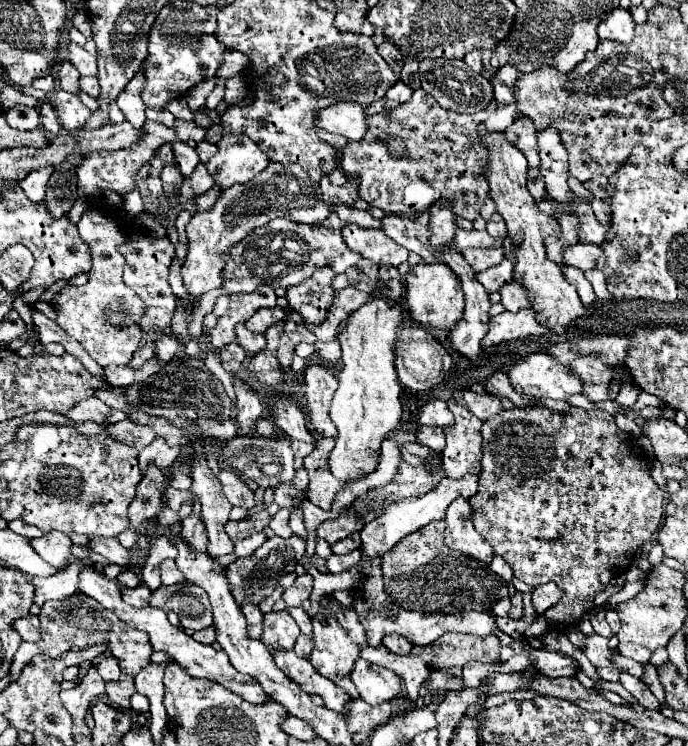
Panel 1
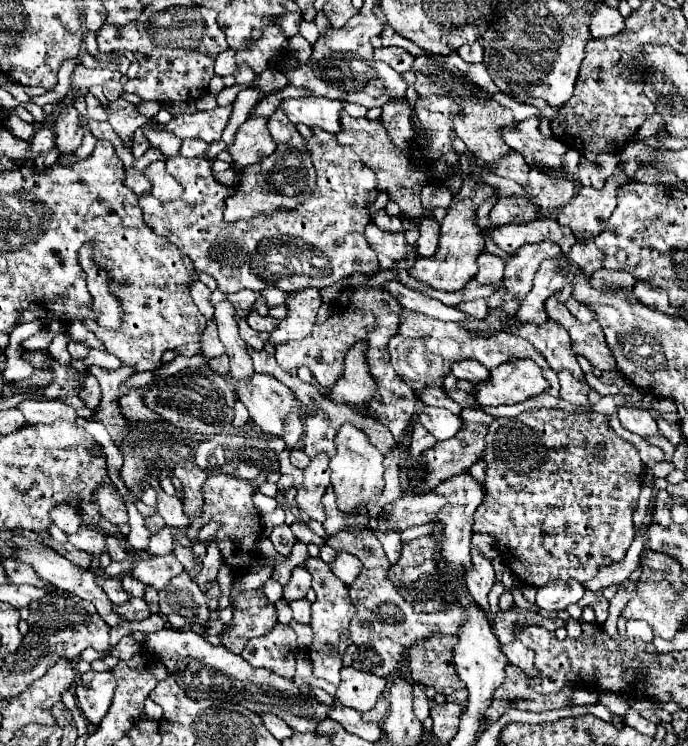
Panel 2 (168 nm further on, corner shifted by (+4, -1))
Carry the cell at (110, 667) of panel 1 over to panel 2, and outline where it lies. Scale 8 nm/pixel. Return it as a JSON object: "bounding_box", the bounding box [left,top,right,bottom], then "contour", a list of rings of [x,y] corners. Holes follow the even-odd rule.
{"bounding_box":[75,671,115,725],"contour":[[[89,671],[79,677],[75,695],[77,695],[79,707],[89,723],[93,723],[93,725],[101,723],[101,719],[105,717],[105,713],[109,709],[113,689],[115,689],[115,679],[113,679],[113,673],[109,673],[109,671],[105,671],[105,673]]]}

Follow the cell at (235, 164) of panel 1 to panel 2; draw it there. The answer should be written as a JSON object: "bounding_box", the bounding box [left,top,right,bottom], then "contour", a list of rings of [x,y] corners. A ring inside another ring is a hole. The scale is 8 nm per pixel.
{"bounding_box":[227,117,277,169],"contour":[[[249,117],[231,147],[227,151],[233,155],[233,169],[245,169],[247,165],[253,165],[261,161],[267,155],[273,155],[277,149],[277,143],[273,141],[269,129],[267,129],[267,119],[265,117]]]}

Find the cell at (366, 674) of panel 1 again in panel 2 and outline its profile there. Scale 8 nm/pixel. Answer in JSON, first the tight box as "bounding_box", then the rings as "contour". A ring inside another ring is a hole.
{"bounding_box":[335,667,387,713],"contour":[[[343,667],[341,683],[337,685],[335,699],[339,703],[343,703],[345,707],[351,707],[351,709],[363,713],[363,711],[369,711],[375,707],[385,685],[387,685],[387,681],[381,677],[357,671],[355,667]]]}

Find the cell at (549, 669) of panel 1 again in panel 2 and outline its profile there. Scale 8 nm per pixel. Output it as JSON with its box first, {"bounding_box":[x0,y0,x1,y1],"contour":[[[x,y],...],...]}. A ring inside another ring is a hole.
{"bounding_box":[501,641,537,675],"contour":[[[513,641],[507,645],[501,645],[501,651],[509,659],[511,665],[521,667],[527,675],[537,675],[537,669],[533,667],[533,651],[525,647],[521,641]]]}

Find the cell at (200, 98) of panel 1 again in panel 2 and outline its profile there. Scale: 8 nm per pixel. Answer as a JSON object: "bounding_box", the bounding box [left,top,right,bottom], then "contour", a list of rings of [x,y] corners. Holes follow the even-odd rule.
{"bounding_box":[214,49,236,77],"contour":[[[227,49],[215,59],[214,71],[217,75],[225,77],[232,75],[236,68],[235,53],[233,49]]]}

